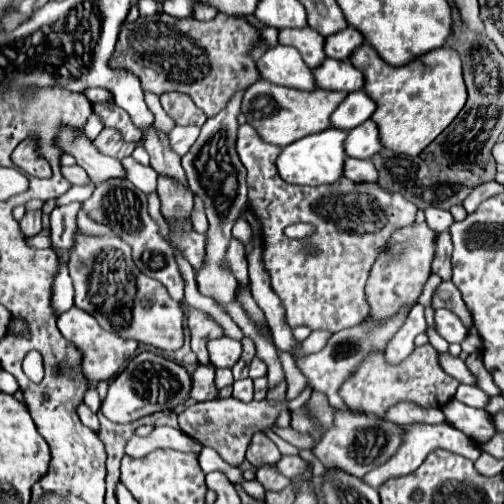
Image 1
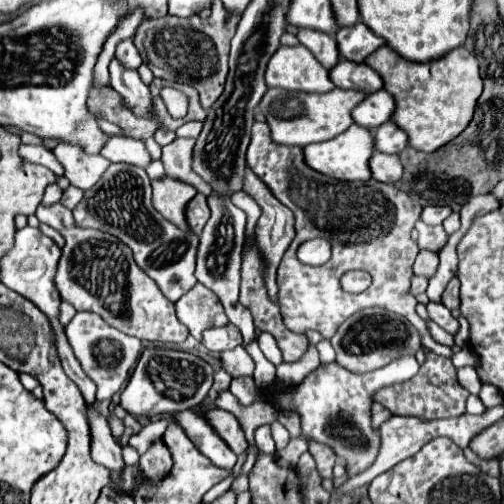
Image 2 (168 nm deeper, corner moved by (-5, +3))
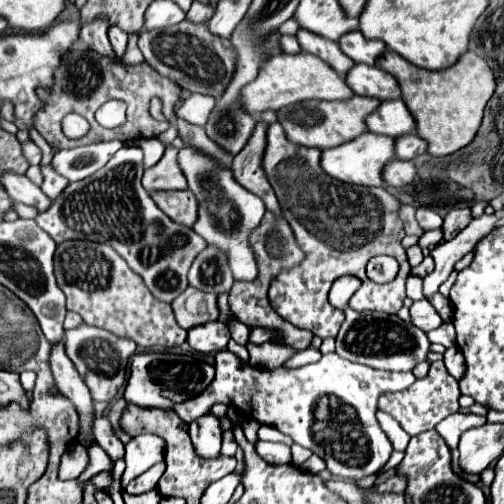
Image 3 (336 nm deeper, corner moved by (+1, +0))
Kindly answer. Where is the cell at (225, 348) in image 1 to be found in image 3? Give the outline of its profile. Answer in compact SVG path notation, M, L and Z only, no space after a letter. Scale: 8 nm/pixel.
M218 320L190 328L188 338L186 338L190 348L194 348L196 352L204 352L204 354L224 350L228 340L230 340L230 330L224 322L218 322Z

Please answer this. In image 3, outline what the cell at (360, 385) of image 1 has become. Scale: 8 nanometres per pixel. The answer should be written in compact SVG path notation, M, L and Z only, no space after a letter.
M442 360L438 362L430 362L430 372L426 378L422 380L416 380L410 388L402 390L402 392L392 392L388 396L380 396L378 400L378 408L390 416L394 416L400 426L410 434L420 434L420 432L426 432L426 430L432 430L440 420L444 420L446 416L458 412L458 396L460 396L460 390L458 390L458 382L446 372L446 366Z

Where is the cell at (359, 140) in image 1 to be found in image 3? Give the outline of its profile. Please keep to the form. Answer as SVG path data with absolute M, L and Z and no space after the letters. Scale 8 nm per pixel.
M406 134L396 138L396 158L400 160L412 160L418 154L424 154L428 148L428 142L422 140L418 134Z

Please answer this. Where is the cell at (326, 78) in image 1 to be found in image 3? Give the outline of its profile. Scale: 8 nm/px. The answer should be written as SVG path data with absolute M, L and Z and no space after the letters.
M356 64L348 72L346 82L360 96L370 96L378 100L396 100L402 96L398 80L378 66Z

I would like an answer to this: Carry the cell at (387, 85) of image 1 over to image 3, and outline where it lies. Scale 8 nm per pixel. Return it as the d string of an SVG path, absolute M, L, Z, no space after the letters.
M386 50L380 56L378 66L398 78L402 88L402 98L416 120L416 134L428 140L428 154L448 156L468 146L474 140L482 124L486 102L492 98L496 86L496 76L486 64L486 60L482 60L474 52L466 52L454 66L432 72L412 66L400 54Z

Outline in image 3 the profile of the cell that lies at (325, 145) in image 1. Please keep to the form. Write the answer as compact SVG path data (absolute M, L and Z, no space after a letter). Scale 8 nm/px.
M366 132L342 146L328 148L322 152L322 168L326 174L340 182L358 186L384 186L382 170L390 160L394 160L394 138L374 132Z

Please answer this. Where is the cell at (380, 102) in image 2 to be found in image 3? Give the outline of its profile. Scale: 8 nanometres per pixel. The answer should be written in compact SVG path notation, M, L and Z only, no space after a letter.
M402 100L382 102L380 108L366 118L366 124L370 132L386 134L392 138L398 138L402 134L410 134L416 130L416 122Z

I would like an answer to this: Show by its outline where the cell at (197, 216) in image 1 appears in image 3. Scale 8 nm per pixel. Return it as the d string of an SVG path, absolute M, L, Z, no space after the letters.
M160 190L150 198L178 224L192 226L198 218L198 202L190 190Z

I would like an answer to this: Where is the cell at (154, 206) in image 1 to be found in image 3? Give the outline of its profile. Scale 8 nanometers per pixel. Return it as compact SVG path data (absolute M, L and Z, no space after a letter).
M156 138L154 140L138 140L138 146L144 152L144 168L154 166L164 154L164 144L158 142Z

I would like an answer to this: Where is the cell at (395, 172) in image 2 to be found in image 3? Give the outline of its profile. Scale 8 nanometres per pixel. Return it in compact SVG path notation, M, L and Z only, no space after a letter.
M398 158L394 162L388 162L384 166L384 170L386 170L384 180L386 180L388 186L406 186L418 174L414 162L404 162L404 160L398 160Z

